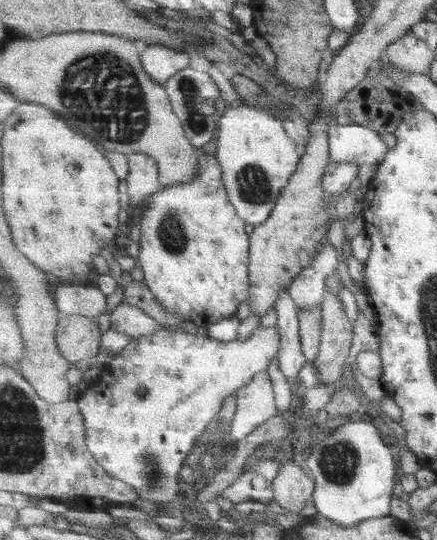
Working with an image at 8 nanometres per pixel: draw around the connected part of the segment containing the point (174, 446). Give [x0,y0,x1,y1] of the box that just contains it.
[80,325,281,503]

